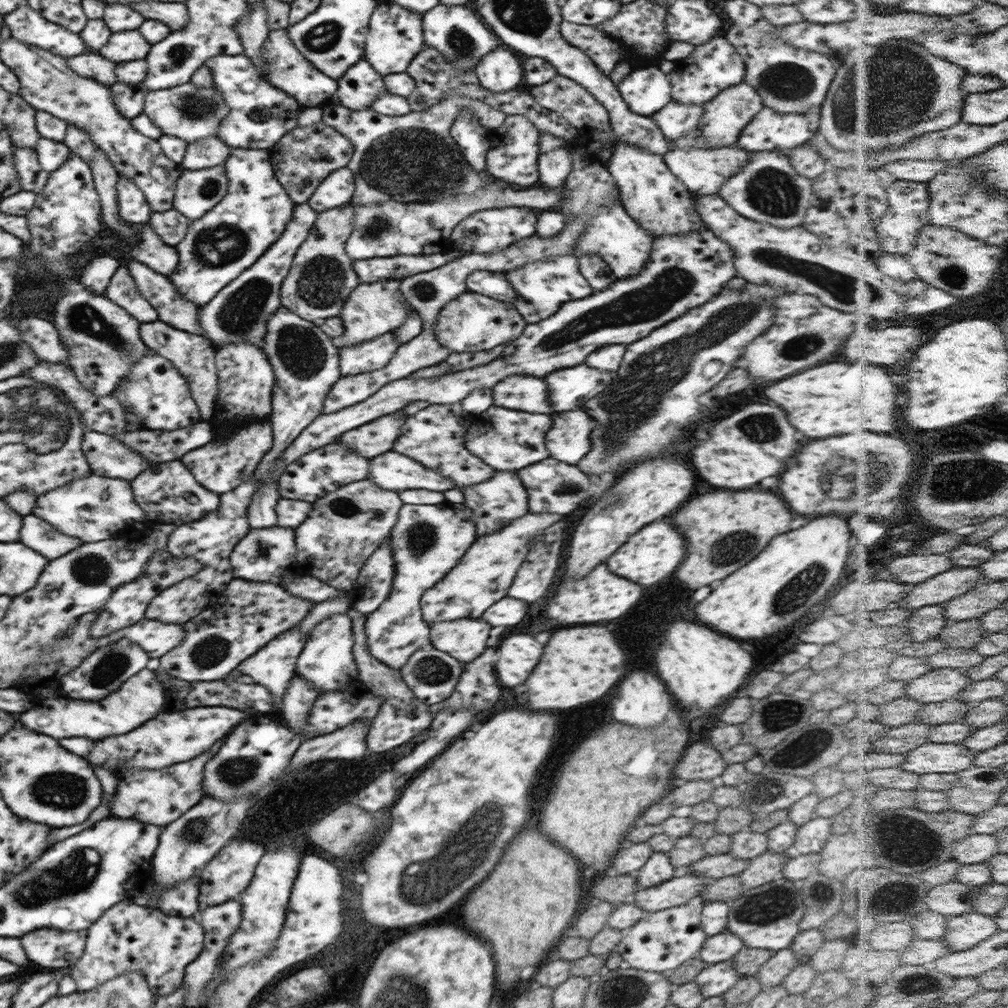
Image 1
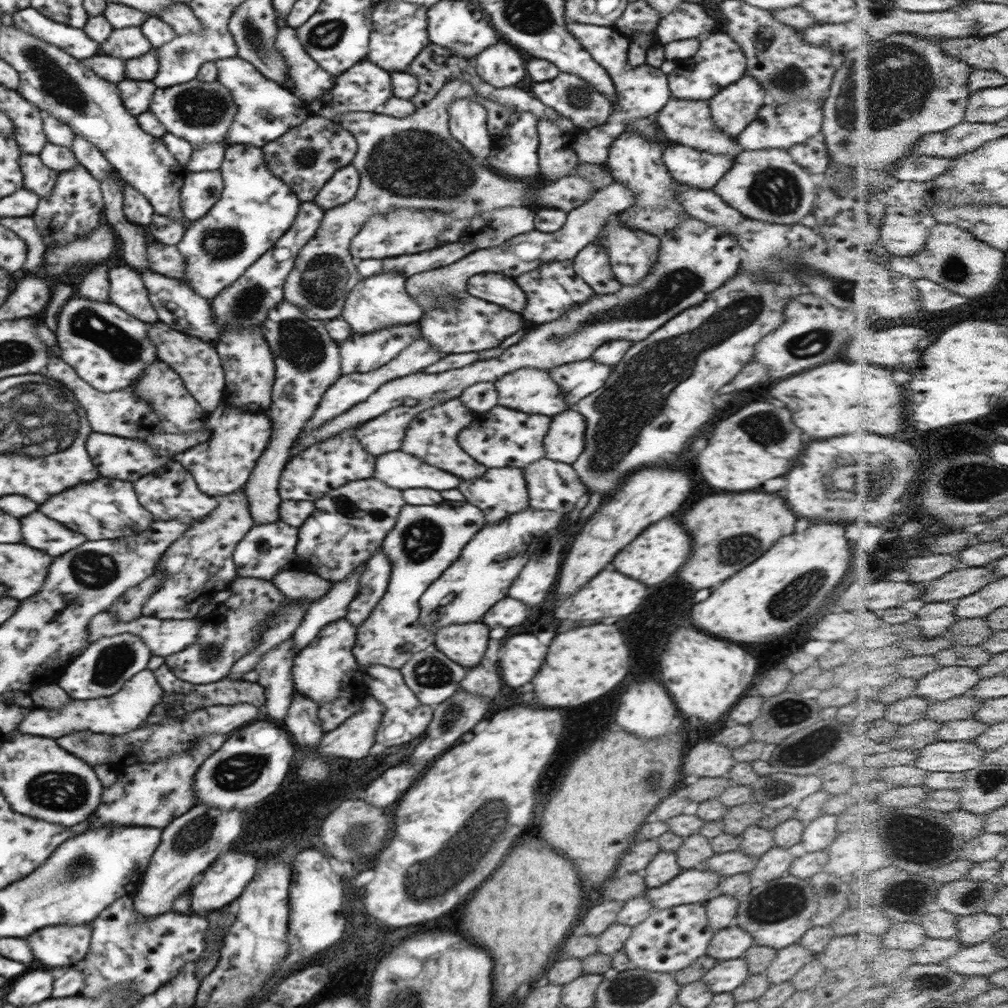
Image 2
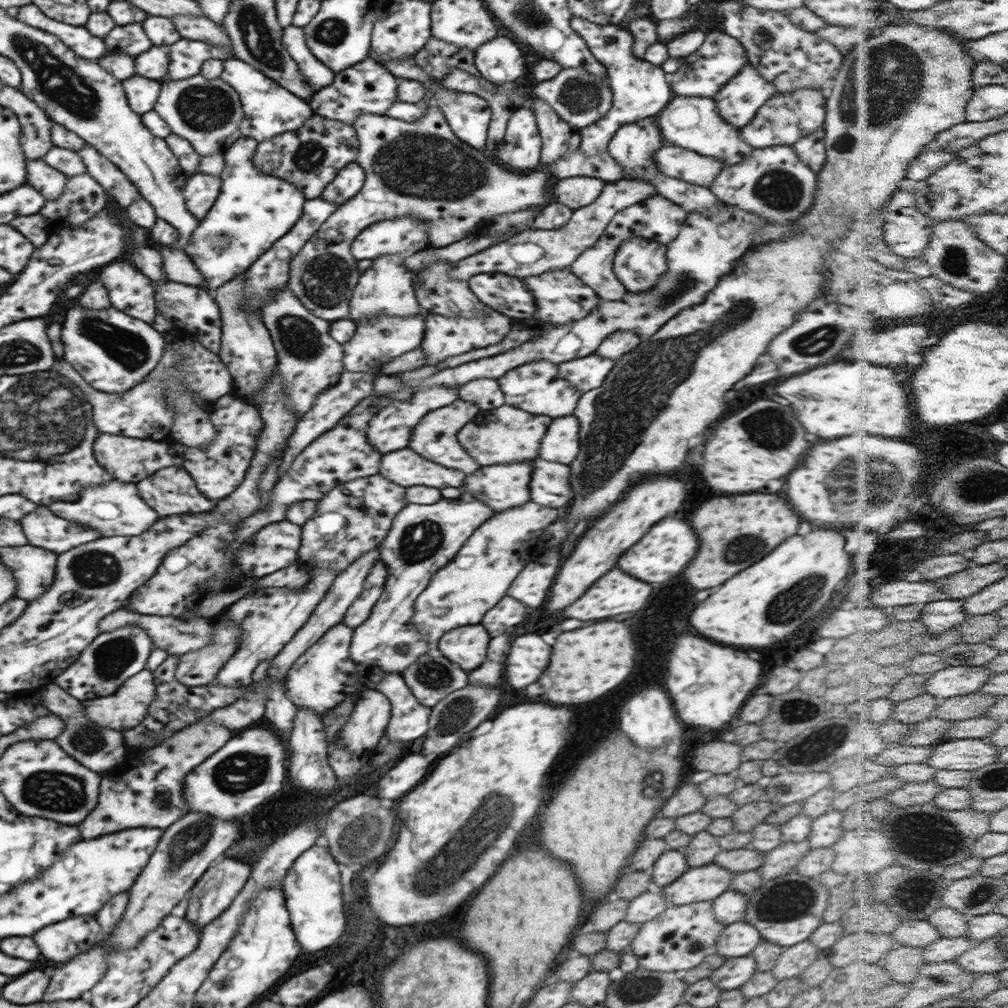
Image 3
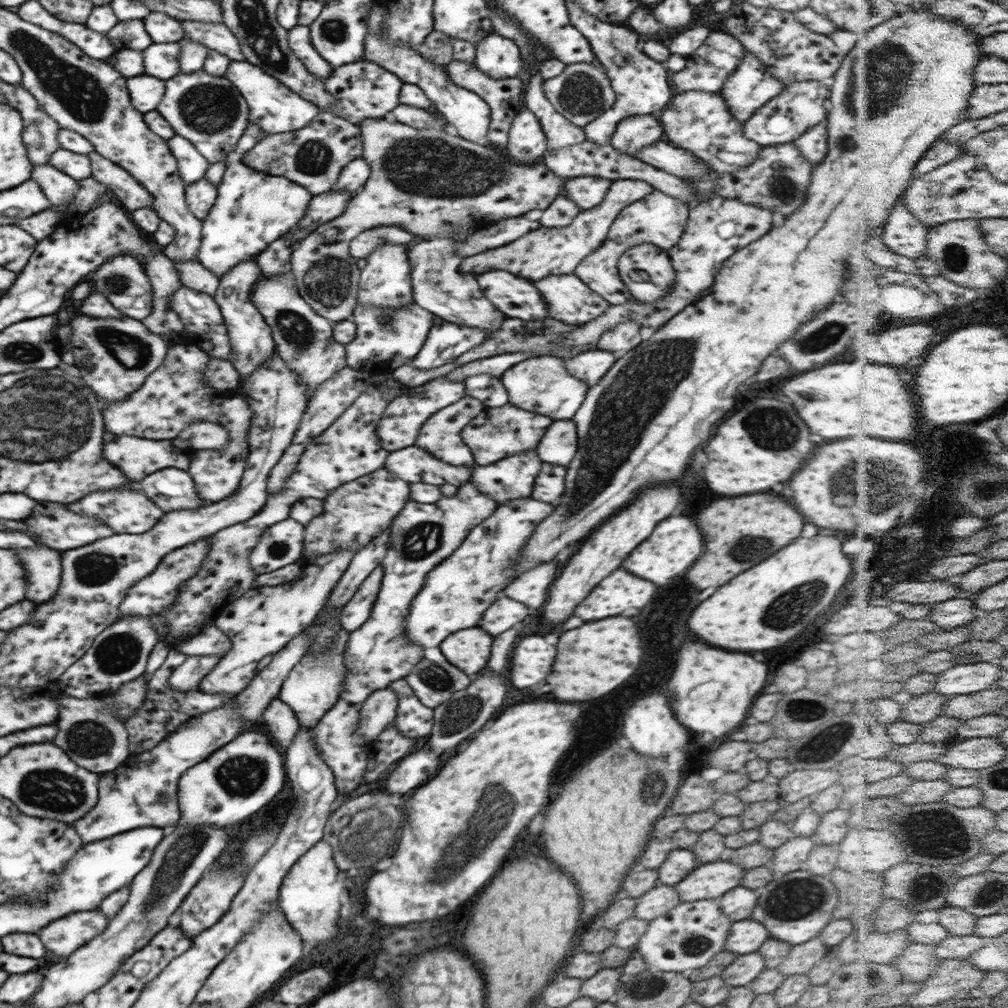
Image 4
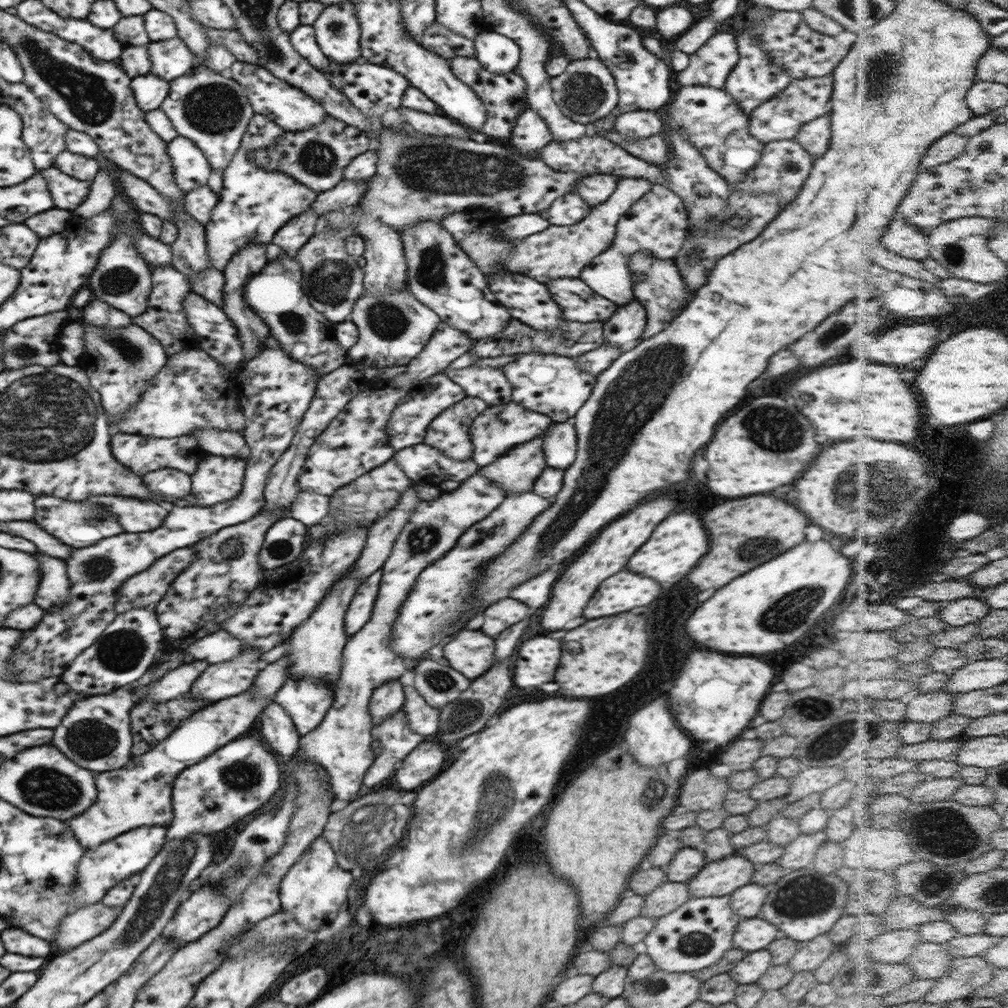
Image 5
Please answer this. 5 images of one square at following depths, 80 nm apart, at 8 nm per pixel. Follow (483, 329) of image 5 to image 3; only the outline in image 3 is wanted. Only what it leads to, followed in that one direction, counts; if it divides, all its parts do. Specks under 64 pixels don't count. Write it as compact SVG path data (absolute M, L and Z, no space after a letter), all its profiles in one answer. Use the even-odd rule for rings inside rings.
M437 260L426 268L421 268L415 273L422 280L423 284L414 288L415 295L422 310L427 313L440 314L448 316L448 318L476 318L476 316L488 316L486 304L469 289L468 280L456 280L451 276L446 276L446 270L452 266L454 262L446 262L446 260Z

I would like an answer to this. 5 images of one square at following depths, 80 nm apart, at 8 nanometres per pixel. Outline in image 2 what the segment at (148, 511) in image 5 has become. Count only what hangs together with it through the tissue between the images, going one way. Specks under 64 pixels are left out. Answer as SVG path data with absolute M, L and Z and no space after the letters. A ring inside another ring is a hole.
M98 477L78 484L68 492L60 492L60 496L48 498L48 502L38 506L38 510L44 512L48 518L64 524L72 532L87 536L88 541L132 537L144 532L152 524L152 514L140 506L132 486L133 483L128 481Z

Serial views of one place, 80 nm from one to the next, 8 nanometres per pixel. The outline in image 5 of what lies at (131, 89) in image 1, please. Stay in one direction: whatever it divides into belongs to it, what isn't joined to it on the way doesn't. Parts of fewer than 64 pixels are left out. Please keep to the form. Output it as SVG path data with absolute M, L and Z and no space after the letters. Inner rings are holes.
M148 73L131 79L130 88L134 93L137 105L144 112L148 112L158 109L168 96L169 81Z

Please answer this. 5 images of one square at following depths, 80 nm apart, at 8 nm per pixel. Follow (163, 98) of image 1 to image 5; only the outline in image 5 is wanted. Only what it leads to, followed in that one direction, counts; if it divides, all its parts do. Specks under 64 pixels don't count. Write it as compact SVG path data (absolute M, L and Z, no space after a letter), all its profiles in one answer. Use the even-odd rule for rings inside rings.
M200 64L182 76L169 81L168 96L162 101L159 108L170 119L176 132L191 140L203 152L212 170L222 172L232 160L234 153L240 148L243 134L248 128L250 119L255 115L253 106L249 103L241 85L226 73L216 73L205 64Z

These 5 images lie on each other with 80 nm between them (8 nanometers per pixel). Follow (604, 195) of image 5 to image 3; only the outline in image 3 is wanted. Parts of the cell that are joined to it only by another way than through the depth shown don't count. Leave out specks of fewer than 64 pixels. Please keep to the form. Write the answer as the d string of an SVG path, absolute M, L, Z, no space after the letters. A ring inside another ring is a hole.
M588 176L555 179L552 201L572 210L584 208L599 198L604 186L605 181Z

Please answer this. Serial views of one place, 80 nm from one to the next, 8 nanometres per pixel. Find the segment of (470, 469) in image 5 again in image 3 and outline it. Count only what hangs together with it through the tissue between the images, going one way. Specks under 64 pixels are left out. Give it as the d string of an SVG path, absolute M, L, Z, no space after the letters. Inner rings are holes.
M411 448L385 453L380 461L379 473L400 486L428 486L432 488L458 488L464 482L463 472L448 470L416 456Z

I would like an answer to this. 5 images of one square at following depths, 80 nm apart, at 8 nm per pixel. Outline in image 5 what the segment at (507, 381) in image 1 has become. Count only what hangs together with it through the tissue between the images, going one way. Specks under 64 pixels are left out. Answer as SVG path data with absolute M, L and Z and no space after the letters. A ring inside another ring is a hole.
M543 352L518 354L512 364L504 366L504 374L514 388L512 402L518 402L532 412L549 416L553 421L556 420L556 423L576 416L591 395L596 382L596 376L577 367L577 360L574 357Z

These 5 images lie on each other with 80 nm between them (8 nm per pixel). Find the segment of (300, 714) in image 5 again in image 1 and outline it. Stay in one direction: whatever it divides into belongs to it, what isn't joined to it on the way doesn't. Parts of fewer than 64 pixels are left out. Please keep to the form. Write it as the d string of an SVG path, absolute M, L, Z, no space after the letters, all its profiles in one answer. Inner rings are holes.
M336 613L329 616L327 619L321 620L308 636L308 640L305 642L303 651L298 656L296 662L295 674L298 674L300 678L306 680L306 684L310 684L316 694L322 695L326 692L341 693L356 693L359 690L359 671L354 659L354 654L351 651L353 649L354 639L352 632L352 621L347 613Z

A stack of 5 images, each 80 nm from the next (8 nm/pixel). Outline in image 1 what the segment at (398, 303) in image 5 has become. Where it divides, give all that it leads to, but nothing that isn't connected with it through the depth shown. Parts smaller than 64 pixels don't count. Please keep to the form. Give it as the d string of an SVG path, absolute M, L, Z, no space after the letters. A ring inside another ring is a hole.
M391 331L360 344L340 348L341 376L354 376L384 368L400 346L403 345L395 340Z

